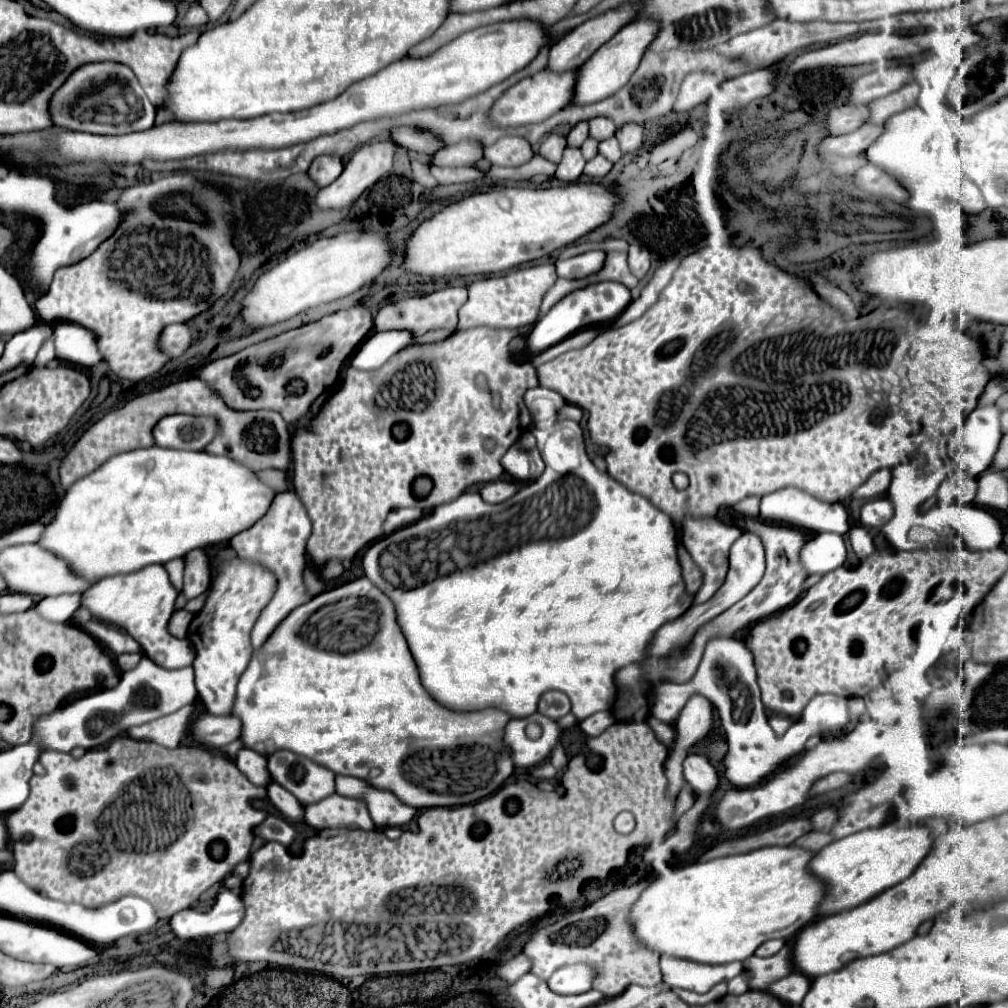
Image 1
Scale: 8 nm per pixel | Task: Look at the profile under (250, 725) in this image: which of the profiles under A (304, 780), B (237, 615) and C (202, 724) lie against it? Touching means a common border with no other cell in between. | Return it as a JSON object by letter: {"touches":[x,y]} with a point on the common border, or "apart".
{"A":{"touches":[305,756]},"B":{"touches":[238,681]},"C":{"touches":[241,723]}}

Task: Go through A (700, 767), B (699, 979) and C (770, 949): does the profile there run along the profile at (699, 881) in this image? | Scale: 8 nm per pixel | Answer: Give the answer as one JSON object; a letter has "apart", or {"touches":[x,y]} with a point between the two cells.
{"A":"apart","B":{"touches":[700,962]},"C":{"touches":[769,940]}}

